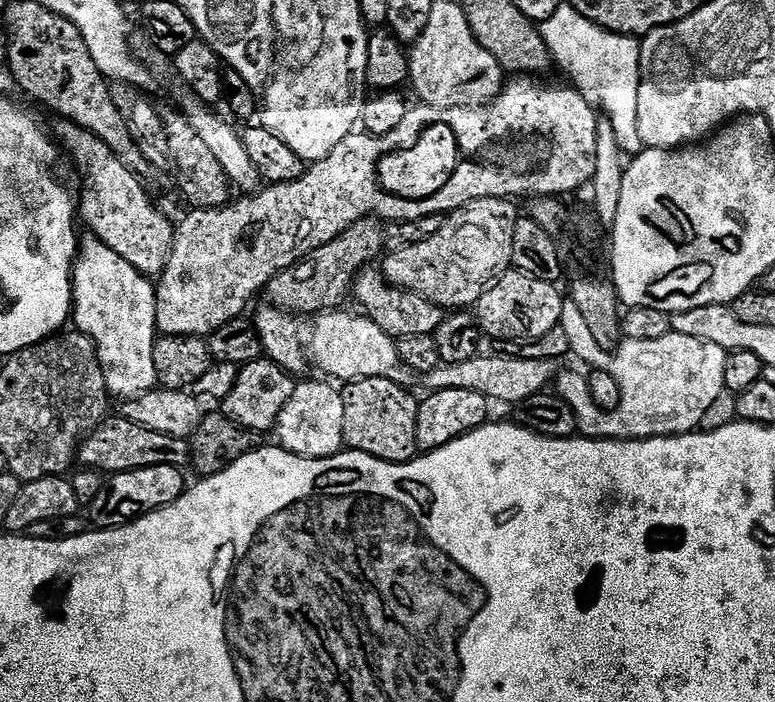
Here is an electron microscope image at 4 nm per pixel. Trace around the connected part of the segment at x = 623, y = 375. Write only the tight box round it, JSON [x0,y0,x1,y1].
[606,330,729,440]

